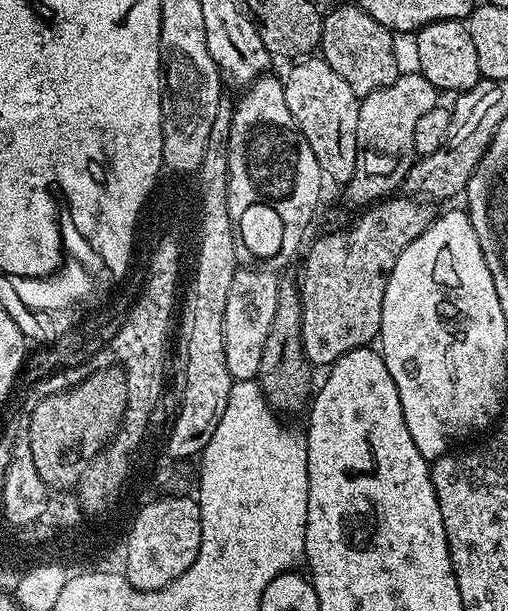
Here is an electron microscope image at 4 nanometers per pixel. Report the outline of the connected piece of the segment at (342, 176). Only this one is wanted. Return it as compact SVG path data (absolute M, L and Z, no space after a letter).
M304 57L293 63L296 64L289 69L288 75L283 76L286 105L310 149L314 149L321 172L327 178L329 175L337 185L343 185L356 171L360 99L323 57Z

